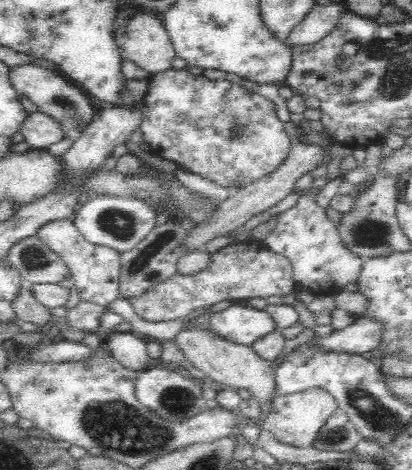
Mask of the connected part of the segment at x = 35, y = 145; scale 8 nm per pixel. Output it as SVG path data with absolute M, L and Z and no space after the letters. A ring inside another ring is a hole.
M40 111L28 113L18 132L24 136L24 142L35 150L46 150L48 146L65 137L59 122Z

